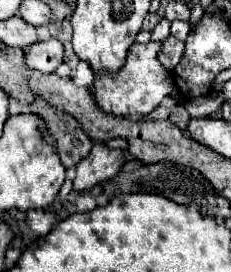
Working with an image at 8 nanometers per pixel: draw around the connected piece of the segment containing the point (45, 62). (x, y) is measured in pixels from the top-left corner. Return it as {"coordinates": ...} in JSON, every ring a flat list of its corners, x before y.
{"coordinates":[[50,38,46,42,36,42,26,50,26,64,32,70,50,74,60,66,62,52,64,48,56,38]]}

